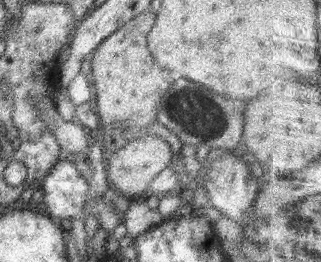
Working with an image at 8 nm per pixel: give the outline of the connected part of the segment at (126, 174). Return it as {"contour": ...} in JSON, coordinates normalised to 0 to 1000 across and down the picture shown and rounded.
{"contour":[[[461,511],[411,531],[327,615],[333,679],[355,698],[368,737],[424,763],[436,737],[467,725],[467,698],[483,672],[492,672],[511,641],[533,634],[542,592],[545,580],[530,573],[523,542],[489,515]]]}

